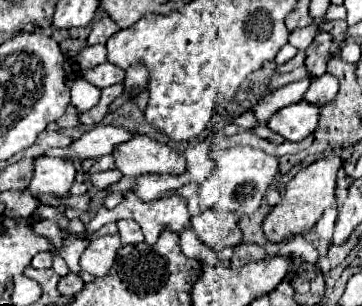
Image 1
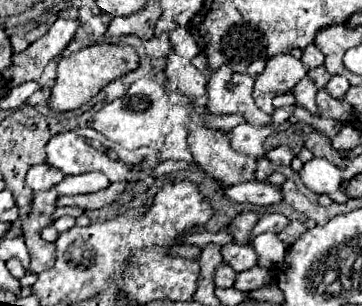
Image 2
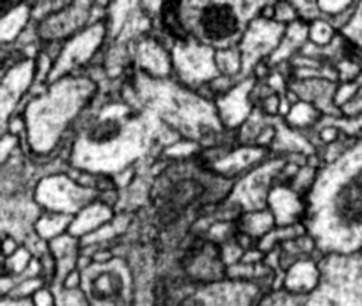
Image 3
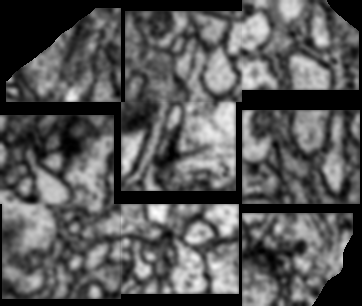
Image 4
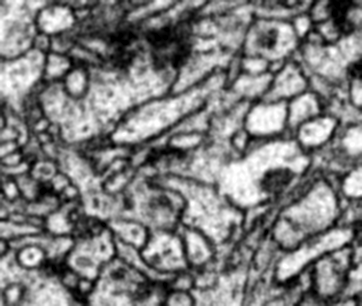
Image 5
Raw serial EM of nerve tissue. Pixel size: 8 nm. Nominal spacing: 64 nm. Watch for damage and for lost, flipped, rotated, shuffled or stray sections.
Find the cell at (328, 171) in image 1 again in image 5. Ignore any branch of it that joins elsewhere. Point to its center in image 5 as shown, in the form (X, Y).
(318, 212)

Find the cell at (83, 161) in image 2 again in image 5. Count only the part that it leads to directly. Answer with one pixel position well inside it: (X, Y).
(313, 134)

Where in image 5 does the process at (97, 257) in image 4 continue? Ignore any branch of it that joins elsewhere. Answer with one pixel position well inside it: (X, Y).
(43, 171)

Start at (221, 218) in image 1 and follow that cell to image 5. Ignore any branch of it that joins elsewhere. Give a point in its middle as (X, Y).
(198, 252)

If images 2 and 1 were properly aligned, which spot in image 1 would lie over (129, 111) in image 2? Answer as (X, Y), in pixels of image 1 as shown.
(255, 181)

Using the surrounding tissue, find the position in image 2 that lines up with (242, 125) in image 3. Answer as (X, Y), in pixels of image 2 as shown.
(257, 163)

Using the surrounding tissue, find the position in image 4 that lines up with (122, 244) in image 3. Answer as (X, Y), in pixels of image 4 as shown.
(173, 63)

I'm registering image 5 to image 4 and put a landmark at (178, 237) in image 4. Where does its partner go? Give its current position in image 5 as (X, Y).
(113, 221)

